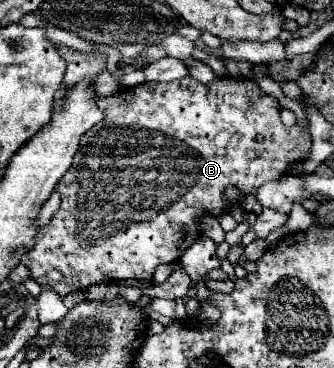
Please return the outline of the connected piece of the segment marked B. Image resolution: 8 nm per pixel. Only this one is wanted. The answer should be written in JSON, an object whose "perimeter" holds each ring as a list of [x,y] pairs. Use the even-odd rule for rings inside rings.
{"perimeter":[[[184,76],[180,80],[172,80],[172,82],[144,82],[138,84],[134,88],[124,88],[114,96],[108,98],[98,98],[96,100],[98,108],[104,112],[104,120],[100,124],[96,124],[94,128],[90,128],[82,140],[80,140],[80,150],[74,156],[74,162],[70,166],[70,170],[62,176],[62,180],[56,186],[56,192],[62,196],[62,208],[58,214],[52,216],[50,224],[40,228],[36,238],[34,238],[34,246],[22,256],[22,264],[26,264],[32,272],[32,278],[36,278],[36,282],[42,288],[54,288],[60,296],[66,296],[70,292],[78,292],[84,290],[92,284],[98,282],[110,282],[110,280],[126,280],[126,278],[138,278],[138,280],[152,280],[152,274],[156,270],[156,266],[160,264],[168,264],[168,262],[176,262],[182,258],[186,246],[190,246],[198,236],[196,236],[196,220],[202,214],[220,214],[224,208],[224,188],[226,186],[236,186],[240,188],[240,192],[244,194],[256,194],[256,190],[270,180],[280,178],[294,162],[302,162],[310,156],[310,148],[312,148],[312,136],[310,136],[310,128],[306,126],[284,126],[280,120],[280,104],[274,96],[268,96],[260,90],[256,80],[248,80],[248,78],[214,78],[208,84],[202,84],[198,80],[194,80],[192,76]]]}

